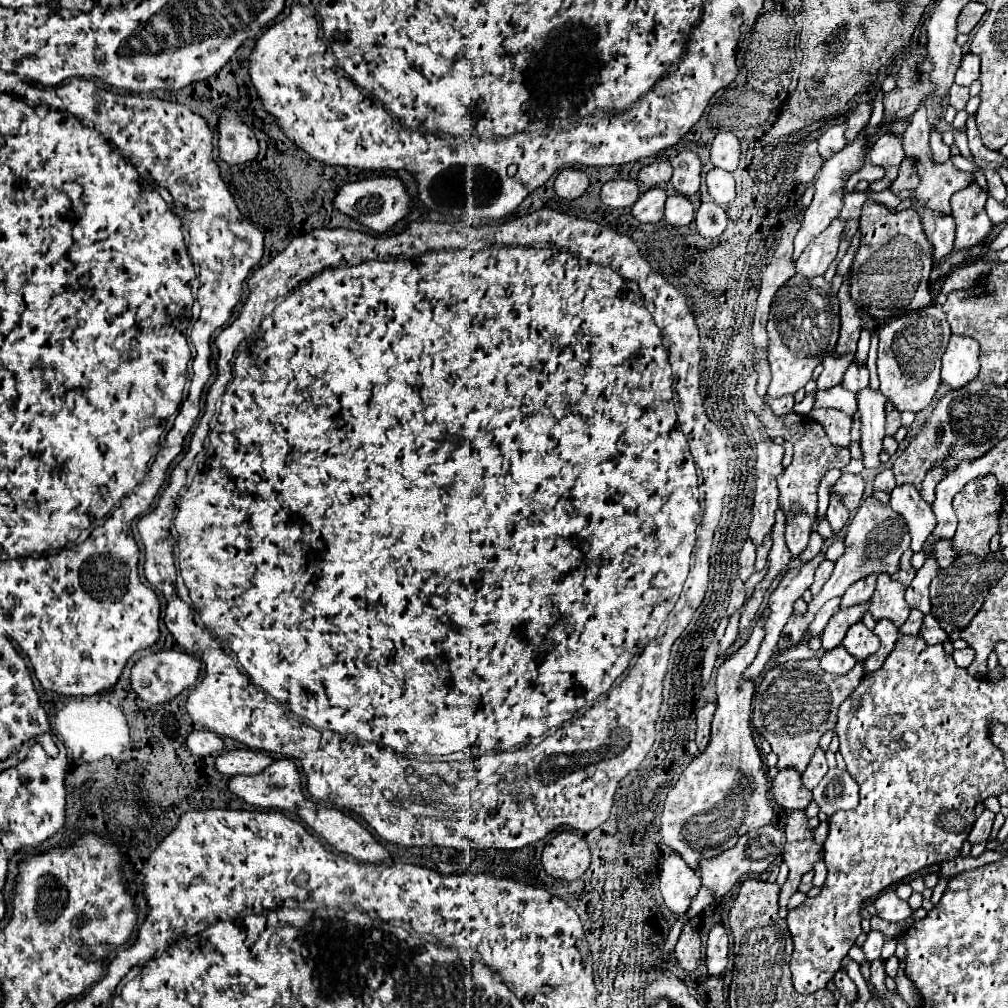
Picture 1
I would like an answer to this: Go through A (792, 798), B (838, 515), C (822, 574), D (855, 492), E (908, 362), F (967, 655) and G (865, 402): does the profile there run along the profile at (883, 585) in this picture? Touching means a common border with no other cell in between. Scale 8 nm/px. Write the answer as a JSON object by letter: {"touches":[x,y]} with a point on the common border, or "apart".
{"A":"apart","B":"apart","C":"apart","D":"apart","E":"apart","F":"apart","G":"apart"}

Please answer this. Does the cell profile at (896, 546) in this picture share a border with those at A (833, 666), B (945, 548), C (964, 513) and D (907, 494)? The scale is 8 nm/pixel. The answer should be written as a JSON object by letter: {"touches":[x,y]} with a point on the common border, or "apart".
{"A":"apart","B":"apart","C":"apart","D":{"touches":[904,522]}}

